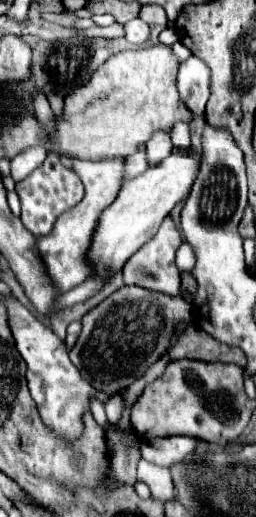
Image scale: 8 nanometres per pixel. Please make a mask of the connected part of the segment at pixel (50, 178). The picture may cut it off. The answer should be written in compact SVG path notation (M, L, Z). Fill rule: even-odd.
M50 153L44 163L34 171L30 173L24 181L18 181L16 183L16 193L20 197L20 203L22 203L22 219L24 219L24 227L34 235L34 237L44 237L52 231L56 219L72 209L74 205L78 205L84 197L84 185L80 181L80 177L70 171L68 167L62 165L62 161Z

